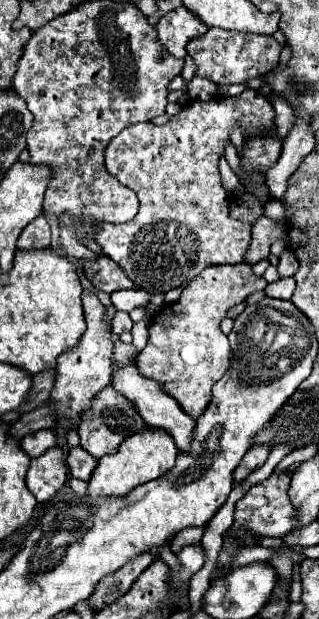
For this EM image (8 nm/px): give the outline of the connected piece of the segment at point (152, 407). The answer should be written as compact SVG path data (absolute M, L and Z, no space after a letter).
M134 363L118 365L112 375L112 387L134 405L134 409L146 421L146 425L150 425L154 429L164 429L166 433L170 433L174 437L178 449L188 451L190 441L192 441L192 431L194 431L194 419L190 415L186 415L182 411L182 407L172 397L168 397L168 393L164 393L162 387L154 379L140 375L140 371Z

